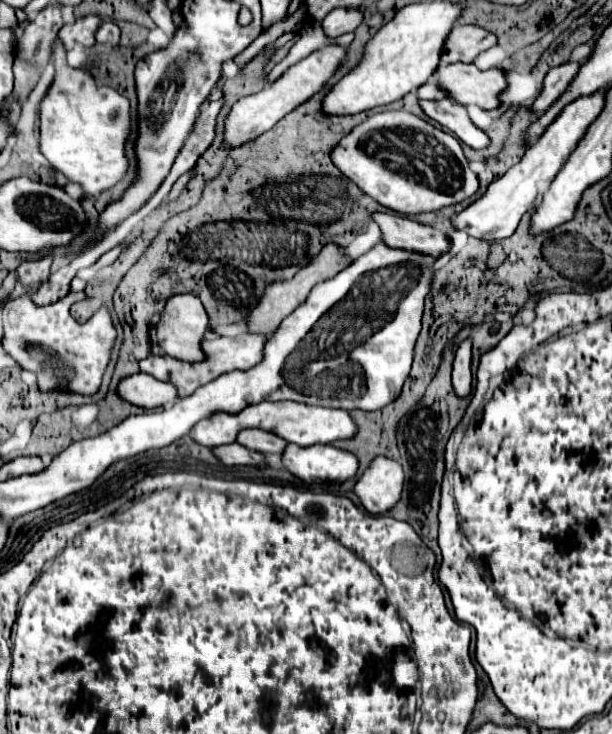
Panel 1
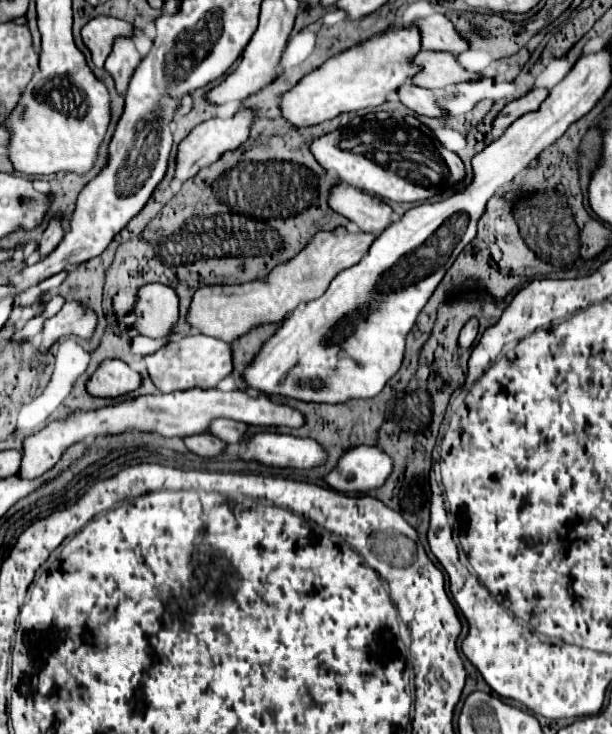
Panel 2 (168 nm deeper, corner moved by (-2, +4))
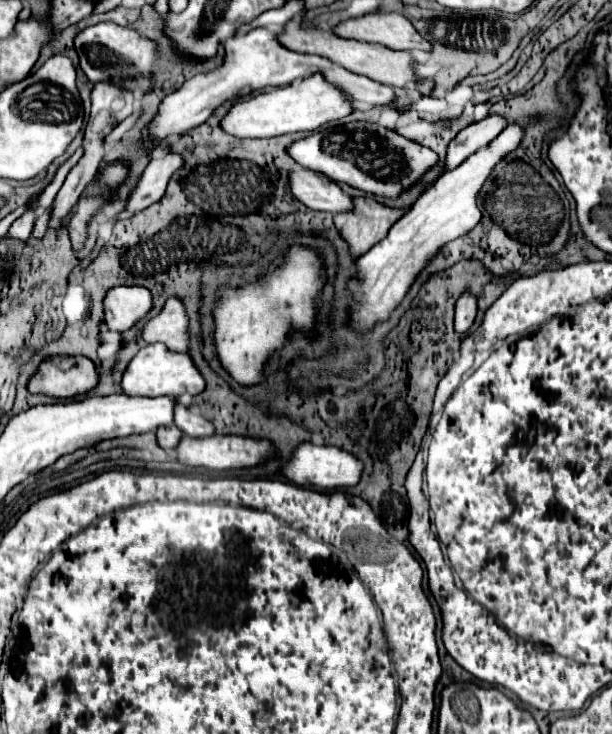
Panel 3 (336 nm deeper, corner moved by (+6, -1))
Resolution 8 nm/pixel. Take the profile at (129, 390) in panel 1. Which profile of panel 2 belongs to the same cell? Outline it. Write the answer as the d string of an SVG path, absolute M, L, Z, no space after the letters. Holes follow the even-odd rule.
M105 359L87 381L87 393L95 397L121 397L141 385L141 375L127 363Z

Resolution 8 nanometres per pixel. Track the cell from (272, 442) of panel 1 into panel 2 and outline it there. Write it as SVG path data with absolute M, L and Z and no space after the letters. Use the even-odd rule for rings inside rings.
M215 419L211 421L207 431L225 443L239 443L245 437L245 429L247 429L245 423L231 421L231 419Z

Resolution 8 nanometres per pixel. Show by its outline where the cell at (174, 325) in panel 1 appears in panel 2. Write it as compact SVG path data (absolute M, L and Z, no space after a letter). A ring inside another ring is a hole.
M151 283L137 291L137 299L133 305L133 313L137 321L133 329L147 337L167 337L171 335L171 325L179 315L179 299L175 289L163 283Z

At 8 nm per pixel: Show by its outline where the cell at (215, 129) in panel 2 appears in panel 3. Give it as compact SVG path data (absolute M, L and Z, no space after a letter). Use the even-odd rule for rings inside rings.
M167 152L163 158L157 156L149 162L149 166L145 168L145 174L137 186L137 190L133 192L129 206L123 214L119 214L119 220L129 218L141 210L145 210L147 206L155 204L157 200L163 198L169 180L173 178L175 172L179 172L179 168L183 168L183 156L179 156L177 152Z

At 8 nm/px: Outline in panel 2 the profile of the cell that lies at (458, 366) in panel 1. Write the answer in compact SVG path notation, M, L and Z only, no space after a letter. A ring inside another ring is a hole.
M475 317L469 319L469 321L463 325L461 337L459 337L461 349L469 349L469 347L473 345L473 341L475 341L475 337L477 337L477 327L479 327L479 321L477 321Z

